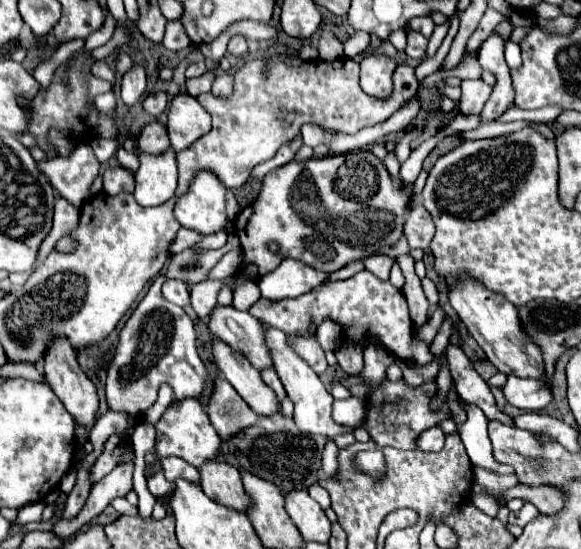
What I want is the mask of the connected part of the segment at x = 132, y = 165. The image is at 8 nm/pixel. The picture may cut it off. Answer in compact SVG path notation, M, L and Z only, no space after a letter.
M119 144L116 156L121 166L131 170L134 174L137 172L140 165L137 155L133 152L127 152L123 146Z

